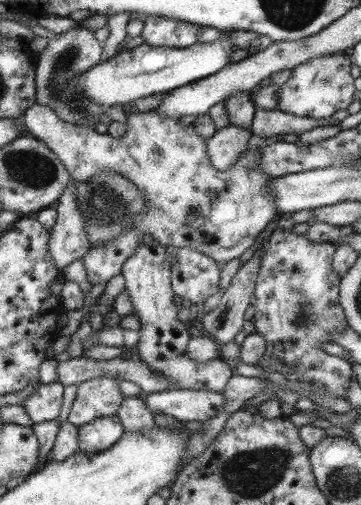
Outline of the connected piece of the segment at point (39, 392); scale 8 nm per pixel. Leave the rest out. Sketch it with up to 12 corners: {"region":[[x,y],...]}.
{"region":[[38,384],[22,402],[34,424],[60,414],[62,386]]}

